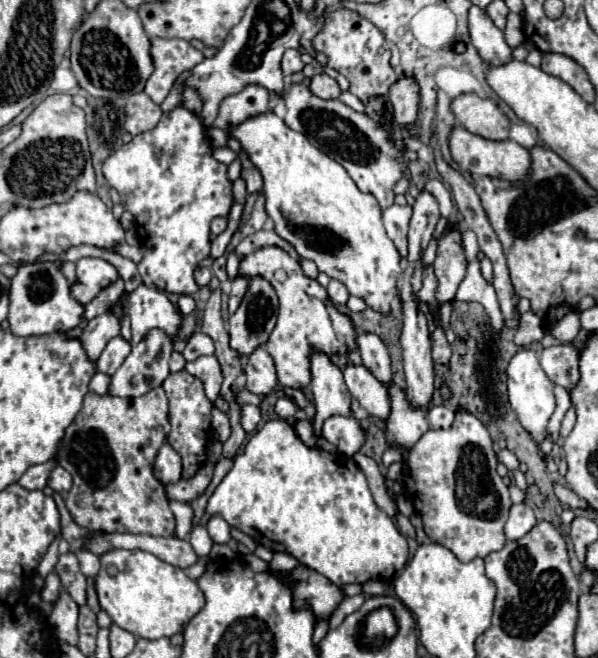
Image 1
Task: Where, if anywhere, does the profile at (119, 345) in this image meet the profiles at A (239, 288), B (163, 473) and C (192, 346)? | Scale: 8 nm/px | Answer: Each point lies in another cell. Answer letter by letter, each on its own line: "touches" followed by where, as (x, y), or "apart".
A: apart
B: apart
C: apart

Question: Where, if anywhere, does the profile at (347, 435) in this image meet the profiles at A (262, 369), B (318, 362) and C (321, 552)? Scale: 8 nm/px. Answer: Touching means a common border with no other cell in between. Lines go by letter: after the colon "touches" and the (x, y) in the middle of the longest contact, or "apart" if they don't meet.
A: apart
B: touches (329, 417)
C: touches (344, 454)

